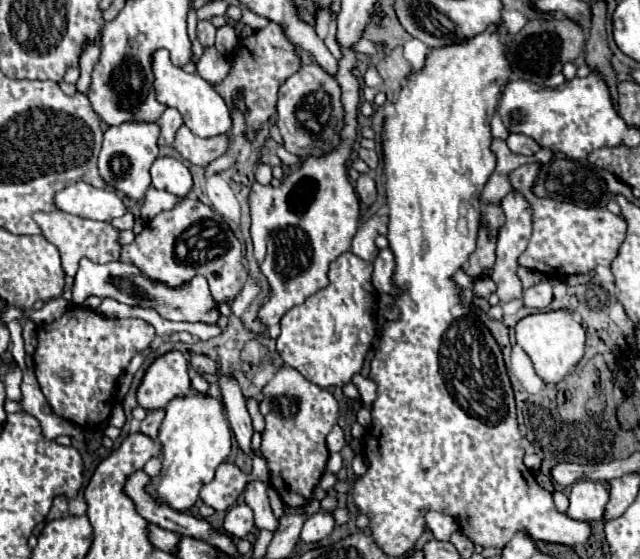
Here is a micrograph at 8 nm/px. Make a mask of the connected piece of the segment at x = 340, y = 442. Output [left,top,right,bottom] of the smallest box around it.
[326,426,346,452]

